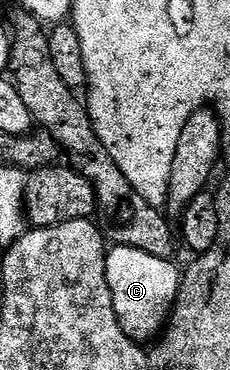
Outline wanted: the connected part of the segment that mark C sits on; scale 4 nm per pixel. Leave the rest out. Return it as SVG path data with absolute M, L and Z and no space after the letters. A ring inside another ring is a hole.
M113 246L107 252L106 281L110 289L110 297L114 303L114 313L118 317L124 334L129 335L141 345L155 340L165 330L172 314L172 308L176 306L176 294L180 292L182 271L179 266L176 268L174 264L172 259L150 257L150 253L142 253L142 249Z

